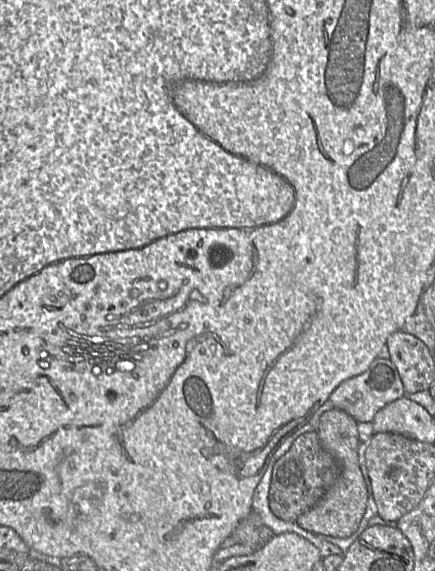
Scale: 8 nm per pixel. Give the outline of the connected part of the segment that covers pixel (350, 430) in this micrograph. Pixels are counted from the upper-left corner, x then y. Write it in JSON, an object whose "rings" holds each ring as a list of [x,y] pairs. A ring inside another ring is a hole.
{"rings":[[[332,408],[320,417],[317,434],[322,446],[336,459],[340,475],[334,485],[308,511],[295,521],[301,528],[313,533],[336,538],[347,538],[358,528],[367,505],[367,487],[359,466],[358,422],[341,409]]]}

